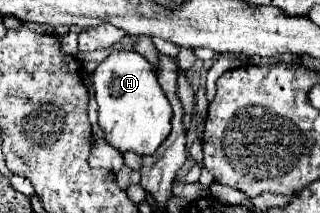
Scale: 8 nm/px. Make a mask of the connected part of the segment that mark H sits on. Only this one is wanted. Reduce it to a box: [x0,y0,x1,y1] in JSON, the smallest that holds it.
[92,50,172,156]

